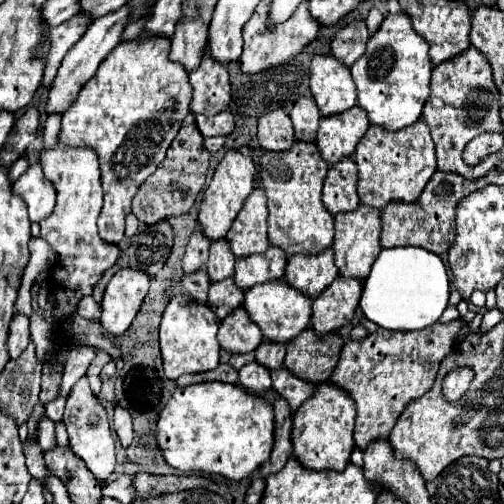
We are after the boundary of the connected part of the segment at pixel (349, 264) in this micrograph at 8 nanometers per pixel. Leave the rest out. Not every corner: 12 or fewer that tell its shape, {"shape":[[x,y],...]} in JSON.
{"shape":[[380,211],[336,215],[338,275],[364,281],[380,247]]}

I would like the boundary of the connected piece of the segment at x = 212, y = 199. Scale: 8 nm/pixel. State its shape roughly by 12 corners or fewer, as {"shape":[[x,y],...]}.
{"shape":[[228,151],[204,191],[202,233],[224,239],[254,189],[254,163]]}

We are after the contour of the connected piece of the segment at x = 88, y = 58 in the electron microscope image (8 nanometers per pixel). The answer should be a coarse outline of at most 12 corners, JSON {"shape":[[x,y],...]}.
{"shape":[[128,7],[96,19],[64,57],[46,115],[64,115],[120,43]]}

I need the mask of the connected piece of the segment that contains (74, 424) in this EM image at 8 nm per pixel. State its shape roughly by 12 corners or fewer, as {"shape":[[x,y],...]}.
{"shape":[[87,379],[66,401],[70,447],[102,485],[116,445]]}

